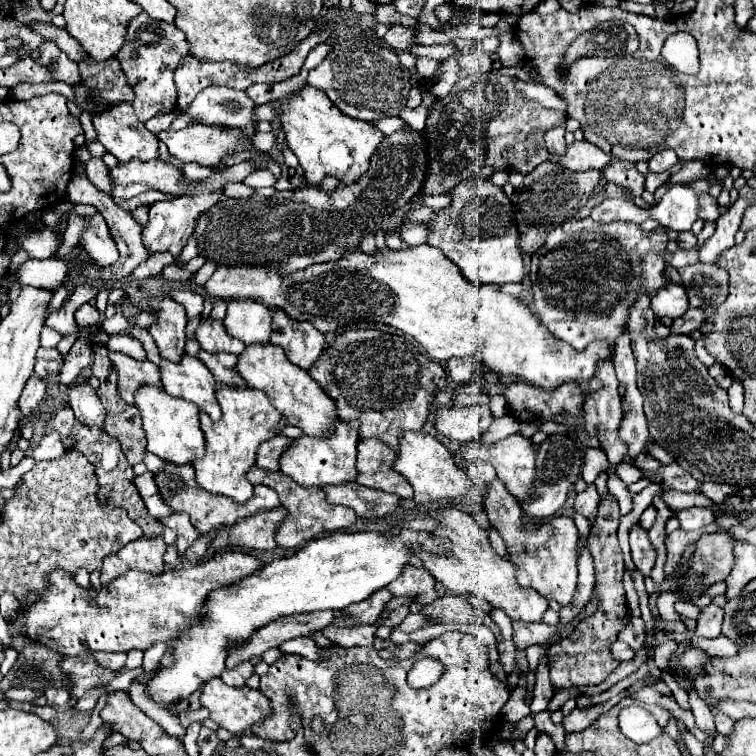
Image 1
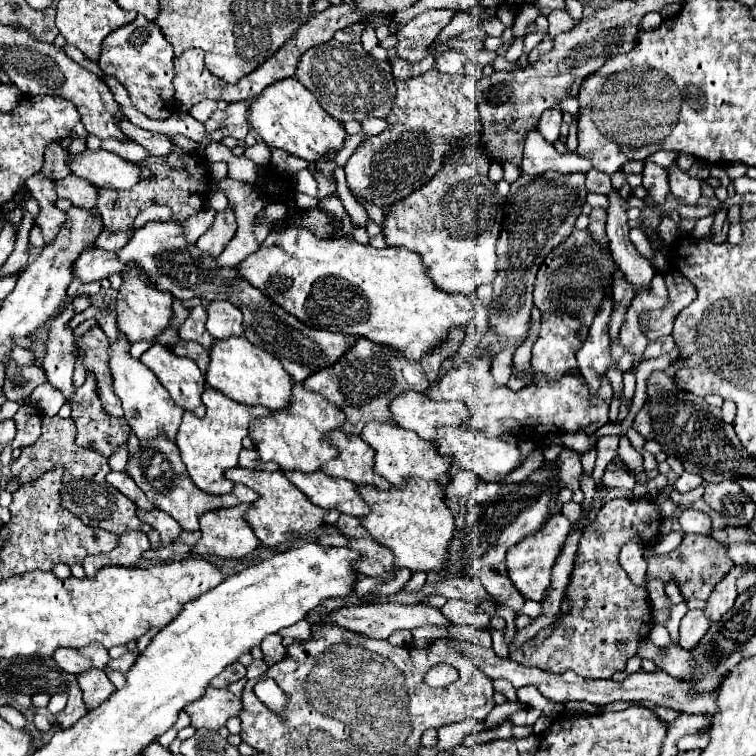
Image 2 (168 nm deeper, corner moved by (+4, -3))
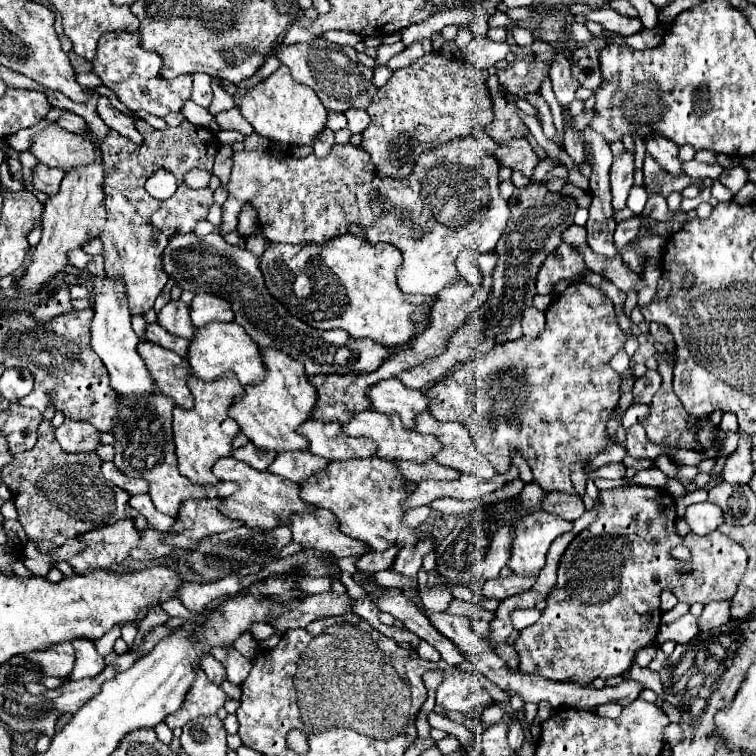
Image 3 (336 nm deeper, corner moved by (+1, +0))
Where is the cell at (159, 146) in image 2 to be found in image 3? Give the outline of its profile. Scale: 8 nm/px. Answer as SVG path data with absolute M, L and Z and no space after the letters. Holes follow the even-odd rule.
M99 97L99 101L97 101L97 111L99 111L101 119L105 121L105 125L107 125L109 129L121 133L123 137L131 139L133 143L143 143L143 141L141 141L143 137L139 137L139 131L137 131L137 127L135 127L135 119L129 117L129 115L125 115L125 113L121 113L119 109L115 109L115 107L109 103L107 97Z

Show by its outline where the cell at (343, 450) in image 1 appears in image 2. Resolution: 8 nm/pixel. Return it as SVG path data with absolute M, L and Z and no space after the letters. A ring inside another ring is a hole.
M300 382L292 384L292 400L288 406L270 412L270 416L256 418L248 430L256 452L262 462L276 462L282 470L300 470L300 472L316 472L324 462L336 458L338 450L330 446L324 436L330 430L340 428L344 422L344 414L336 410L326 398L316 392L304 390Z

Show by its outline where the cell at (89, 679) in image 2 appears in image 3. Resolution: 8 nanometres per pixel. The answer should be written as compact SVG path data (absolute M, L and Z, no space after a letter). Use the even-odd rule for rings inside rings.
M73 643L75 653L77 653L77 661L75 661L75 669L71 673L71 681L77 679L85 679L85 677L97 677L103 669L105 669L105 661L103 657L95 651L93 643Z

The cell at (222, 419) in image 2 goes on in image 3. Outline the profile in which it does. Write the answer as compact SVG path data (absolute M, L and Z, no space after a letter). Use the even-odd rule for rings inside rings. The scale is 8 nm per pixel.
M227 375L219 383L203 383L197 377L189 379L189 389L195 397L195 407L191 411L175 407L173 409L173 435L177 447L177 461L181 475L189 477L197 485L217 485L219 479L213 475L211 467L221 457L231 457L233 439L241 433L239 423L229 417L231 405L245 395L245 387Z

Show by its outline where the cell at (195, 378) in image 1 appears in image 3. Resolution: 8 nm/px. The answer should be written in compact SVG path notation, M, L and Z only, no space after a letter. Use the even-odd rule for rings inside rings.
M151 341L139 343L139 355L143 355L143 361L147 363L147 369L151 371L161 393L171 397L175 405L183 409L193 409L195 401L193 401L191 391L187 389L187 379L189 379L187 359Z

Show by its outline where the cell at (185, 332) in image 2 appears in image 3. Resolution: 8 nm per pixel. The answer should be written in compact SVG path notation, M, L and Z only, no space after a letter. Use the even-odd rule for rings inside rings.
M169 301L161 313L157 315L159 325L165 327L169 333L177 335L177 337L185 337L185 339L193 339L195 335L195 327L191 323L191 307L185 305L183 301Z

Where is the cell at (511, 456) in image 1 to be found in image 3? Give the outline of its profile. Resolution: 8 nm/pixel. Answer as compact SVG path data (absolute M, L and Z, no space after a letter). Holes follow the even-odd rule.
M425 411L423 415L419 415L419 423L415 425L415 431L435 435L445 445L443 451L435 457L437 463L453 467L461 473L481 475L483 479L497 475L497 469L491 463L479 463L477 449L471 441L471 433L463 423L451 423L451 421L441 423L433 419L429 411Z

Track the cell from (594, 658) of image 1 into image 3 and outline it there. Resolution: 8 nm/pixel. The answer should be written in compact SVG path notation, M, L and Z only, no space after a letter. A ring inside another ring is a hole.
M627 485L601 491L599 497L599 517L595 525L583 529L567 547L559 563L557 583L547 597L547 607L543 609L541 619L535 625L523 629L515 641L519 669L523 673L537 673L555 681L577 679L577 683L593 683L593 679L597 677L609 679L615 675L623 675L631 667L635 653L641 647L653 643L657 637L661 591L669 589L676 592L679 602L689 605L733 599L741 575L745 573L747 553L727 535L713 531L705 537L679 537L675 533L675 509L669 491ZM675 545L687 545L691 549L689 563L681 563L671 555L671 549Z

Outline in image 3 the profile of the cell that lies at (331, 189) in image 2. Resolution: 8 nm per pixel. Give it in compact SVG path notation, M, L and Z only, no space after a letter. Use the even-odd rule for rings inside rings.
M475 137L453 139L451 143L423 153L417 159L415 173L405 181L375 177L367 153L359 147L353 147L351 143L335 145L325 159L317 159L315 155L295 159L281 151L241 151L235 153L235 167L229 181L229 199L221 207L221 235L235 231L237 215L241 205L247 201L258 207L259 225L269 241L325 243L341 233L347 233L349 223L357 223L367 231L367 241L391 243L403 251L403 265L397 271L397 283L405 293L437 295L459 277L455 261L461 251L473 249L477 253L491 253L503 233L503 227L509 219L509 205L499 195L497 171L497 159L487 155Z

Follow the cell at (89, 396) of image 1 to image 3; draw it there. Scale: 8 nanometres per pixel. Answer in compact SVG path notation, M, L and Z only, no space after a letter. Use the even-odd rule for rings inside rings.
M61 287L49 299L43 299L43 303L37 305L33 317L39 319L39 321L43 321L43 323L47 323L47 321L51 321L51 319L55 319L55 317L65 315L67 311L71 311L73 309L71 301L73 299L69 295L69 289L67 287Z

